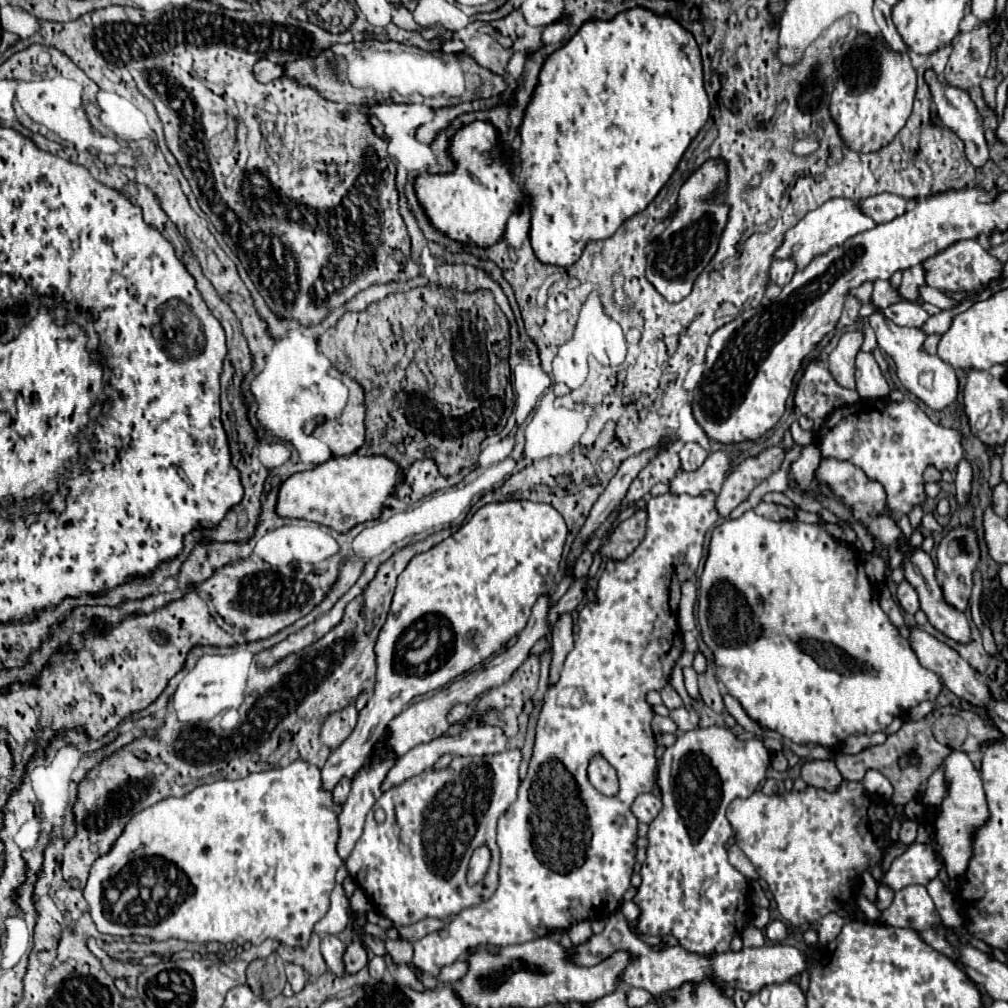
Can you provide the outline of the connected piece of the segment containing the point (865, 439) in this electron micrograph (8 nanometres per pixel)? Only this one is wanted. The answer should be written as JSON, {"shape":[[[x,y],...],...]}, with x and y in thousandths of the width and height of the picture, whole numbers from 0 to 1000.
{"shape":[[[854,396],[844,404],[826,408],[814,426],[809,430],[809,441],[816,455],[828,453],[842,457],[856,465],[864,477],[872,477],[880,489],[882,509],[904,509],[908,501],[916,501],[918,481],[916,467],[928,461],[932,467],[947,467],[955,453],[953,430],[936,422],[928,422],[914,404],[904,398],[880,398],[880,396]]]}

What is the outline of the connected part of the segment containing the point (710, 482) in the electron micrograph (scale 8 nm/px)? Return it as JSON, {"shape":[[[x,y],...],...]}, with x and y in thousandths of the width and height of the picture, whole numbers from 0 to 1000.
{"shape":[[[709,447],[703,451],[703,455],[691,465],[691,467],[674,467],[672,473],[666,477],[666,489],[682,489],[682,491],[693,491],[697,487],[713,489],[719,473],[725,467],[725,459],[733,449],[723,447]]]}

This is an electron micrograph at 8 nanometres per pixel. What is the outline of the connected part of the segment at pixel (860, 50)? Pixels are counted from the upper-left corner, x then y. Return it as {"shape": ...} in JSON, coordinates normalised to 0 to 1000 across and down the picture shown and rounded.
{"shape":[[[850,35],[846,41],[840,41],[834,45],[834,53],[830,57],[830,68],[832,68],[832,80],[824,94],[824,116],[832,124],[832,132],[840,146],[846,150],[862,152],[872,150],[878,146],[898,124],[898,120],[904,114],[906,96],[908,96],[908,82],[910,74],[900,55],[884,51],[878,43],[872,39],[864,39],[860,35]]]}

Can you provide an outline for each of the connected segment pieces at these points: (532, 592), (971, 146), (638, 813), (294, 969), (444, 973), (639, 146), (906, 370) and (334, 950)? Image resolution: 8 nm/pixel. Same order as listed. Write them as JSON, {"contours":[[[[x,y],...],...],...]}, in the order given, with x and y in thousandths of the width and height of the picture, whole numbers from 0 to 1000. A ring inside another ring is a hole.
{"contours":[[[[485,499],[445,535],[408,555],[394,574],[388,606],[372,640],[372,686],[356,707],[352,725],[318,763],[322,783],[330,783],[338,771],[350,771],[358,763],[386,715],[410,691],[434,686],[453,670],[477,660],[521,624],[529,598],[537,590],[549,590],[549,572],[561,535],[563,521],[547,501]]],[[[926,68],[918,70],[918,82],[922,82],[922,88],[924,88],[924,94],[926,94],[926,100],[928,100],[930,114],[932,114],[934,122],[938,122],[941,128],[945,128],[957,140],[957,152],[959,152],[959,158],[965,162],[965,166],[969,166],[969,168],[975,166],[981,160],[981,150],[979,150],[979,142],[977,142],[977,136],[975,136],[973,114],[969,112],[961,92],[951,88],[951,86],[941,84]]],[[[638,787],[638,789],[634,789],[634,791],[630,793],[630,797],[628,797],[628,807],[630,807],[630,811],[632,811],[634,814],[646,816],[646,814],[654,809],[656,801],[658,801],[656,791],[652,791],[652,789],[648,789],[648,787]]],[[[287,955],[283,963],[285,963],[285,973],[289,975],[291,983],[293,983],[293,985],[297,985],[297,983],[305,977],[307,967],[303,965],[303,961],[301,961],[299,957],[293,957],[293,955]]],[[[453,953],[445,959],[439,959],[436,965],[436,971],[445,973],[445,975],[453,975],[461,965],[463,965],[463,953]]],[[[636,7],[624,9],[606,21],[582,21],[566,41],[541,61],[535,86],[515,128],[515,182],[509,180],[509,172],[495,152],[489,124],[471,120],[459,126],[447,140],[445,150],[453,160],[453,168],[445,174],[416,174],[412,189],[436,229],[451,239],[471,241],[475,245],[485,245],[499,235],[511,199],[525,199],[527,243],[533,257],[537,261],[564,265],[576,255],[584,239],[606,235],[620,217],[638,209],[652,195],[701,116],[703,98],[698,87],[695,55],[688,35],[666,17],[654,17]]],[[[868,311],[862,314],[864,322],[870,330],[870,340],[876,350],[880,350],[890,366],[890,374],[896,380],[898,386],[902,386],[906,392],[910,392],[920,404],[934,408],[941,404],[951,390],[951,376],[947,372],[947,366],[934,358],[930,352],[922,352],[916,346],[916,338],[920,336],[920,330],[916,326],[902,326],[902,324],[890,324],[884,316]]],[[[324,928],[318,932],[318,945],[322,949],[324,959],[334,969],[340,969],[342,967],[342,955],[338,955],[338,947],[342,945],[342,938],[332,928]]]]}

